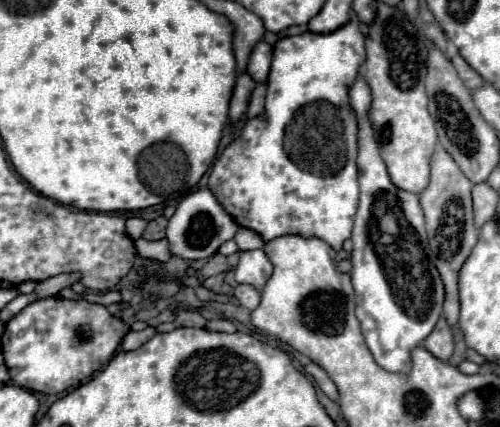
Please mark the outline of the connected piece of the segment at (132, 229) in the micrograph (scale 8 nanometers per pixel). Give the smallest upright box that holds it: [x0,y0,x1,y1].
[126,217,148,239]

